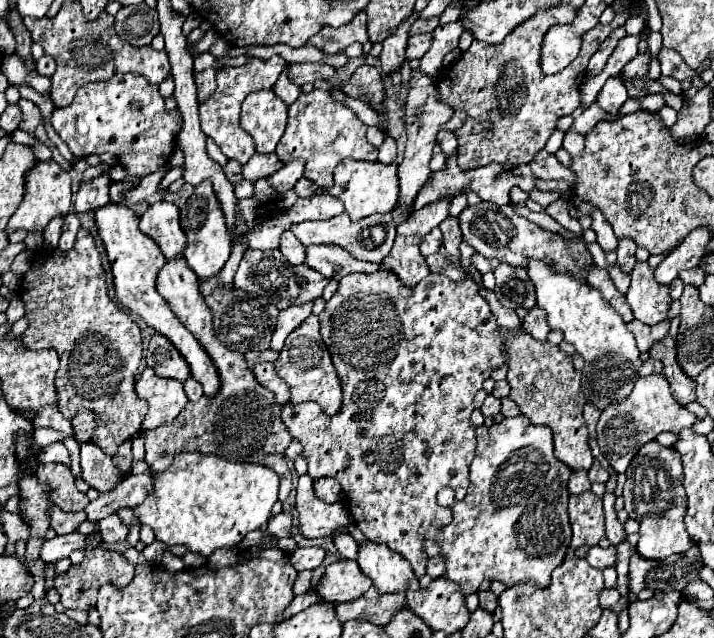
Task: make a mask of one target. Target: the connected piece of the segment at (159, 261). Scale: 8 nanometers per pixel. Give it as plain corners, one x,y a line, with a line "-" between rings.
108,203
100,209
96,209
94,213
96,213
96,225
100,231
100,237
106,245
108,259
112,263
114,287
116,287
118,301
124,307
128,307
132,313
140,315
152,329
156,329
158,333
168,337
174,343
174,347
180,351
180,355
186,359
192,377
202,383
204,395
206,397
216,395
220,389
220,377
218,377
218,371
216,371
212,359
208,357
204,347
198,343
198,339
180,323
180,319
176,319
176,315
172,315
168,303
156,291
156,277
158,277
158,271
164,267
164,261
166,261
160,247
154,243
154,239
150,239
148,235
144,235
138,229
138,217
126,205

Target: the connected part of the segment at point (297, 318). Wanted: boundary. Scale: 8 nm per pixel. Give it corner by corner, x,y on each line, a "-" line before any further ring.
314,303
292,305
292,307
280,311
278,325
276,325
276,331
272,335
272,347
270,349
274,349
274,351
280,351
282,349
282,345
284,345
286,337
292,333
292,329
300,327
306,321
306,317
312,313
312,305

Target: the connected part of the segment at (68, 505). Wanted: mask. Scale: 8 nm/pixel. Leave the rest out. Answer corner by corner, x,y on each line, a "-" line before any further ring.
62,463
40,465
38,477
40,477
40,481
44,481
44,483
48,483
52,487
50,499
60,509
64,509
66,513
84,511
86,505
90,503
90,499
76,489
74,475
70,473
70,469
66,465
62,465

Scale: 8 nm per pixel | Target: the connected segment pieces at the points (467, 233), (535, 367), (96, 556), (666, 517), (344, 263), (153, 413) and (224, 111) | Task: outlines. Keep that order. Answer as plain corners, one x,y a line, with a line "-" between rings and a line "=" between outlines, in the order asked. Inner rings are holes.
478,203
478,205
468,205
460,217
460,231
462,239
474,247
480,255
486,259
498,259
506,261
514,267
526,267
526,259
552,259
556,269
562,273
570,273
572,277
584,279
588,267
592,265
592,255
588,253
582,237
576,237
574,241
568,237
554,235
550,231
540,229
536,223
520,217
512,205
492,205
492,203
=
524,329
520,333
510,333
506,339
506,349
508,349
508,377
506,381
510,383
512,391
510,391
510,399
516,401
516,405
520,407
522,415
526,415
530,419
532,425
546,425
552,429
554,433
554,455
566,463
570,469
590,469
594,457
588,445
588,431
586,431
586,423
582,417
582,409
584,409
584,393
580,391
580,373
574,371
572,367
572,355
560,351
558,345
550,345
548,341
536,341
532,339
=
96,547
96,549
86,549
82,563
78,565
70,565
70,569
64,575
58,575
54,579
54,587
60,595
60,603
66,609
84,609
90,611
92,607
96,607
96,595
100,585
116,585
118,589
126,587
134,577
134,565
128,563
118,551
112,549
104,549
104,547
=
650,441
638,451
626,471
624,501
630,519
640,523
640,541
636,549
644,559
664,561
670,555
686,553
694,545
684,527
686,493
682,487
682,463
672,447
=
310,245
306,247
308,267
322,273
326,279
340,281
348,273
374,273
380,269
378,263
356,261
348,251
336,245
=
152,367
142,371
140,379
136,381
136,393
148,403
148,413
142,421
142,429
170,425
188,403
182,383
176,379
158,377
=
274,55
266,61
250,59
242,67
224,67
216,75
218,85
216,85
216,91
210,95
210,99
198,101
202,131
216,141
216,145
222,149
222,153
228,159
234,159
238,163
246,163
256,153
254,145
252,145
252,137
248,137
248,133
244,133
244,129
240,127
240,121
238,121
240,105
248,93
260,91
260,89
272,89
284,69
286,69
286,61
280,55

